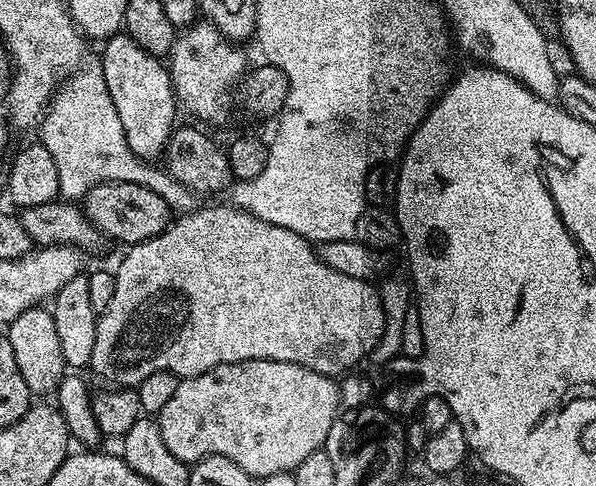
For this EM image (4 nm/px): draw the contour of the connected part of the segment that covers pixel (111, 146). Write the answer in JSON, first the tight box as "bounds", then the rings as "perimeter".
{"bounds":[39,63,199,214],"perimeter":[[[99,63],[88,65],[58,88],[39,122],[40,144],[51,151],[51,159],[55,159],[55,167],[59,167],[60,196],[65,199],[81,199],[87,191],[91,191],[91,187],[99,183],[126,181],[139,183],[155,191],[159,199],[168,203],[174,214],[193,212],[199,205],[198,194],[180,185],[164,168],[142,161],[131,151],[131,147],[127,147],[123,122],[119,119],[119,111],[115,111],[115,103],[111,103],[107,79],[103,79],[103,67]]]}

